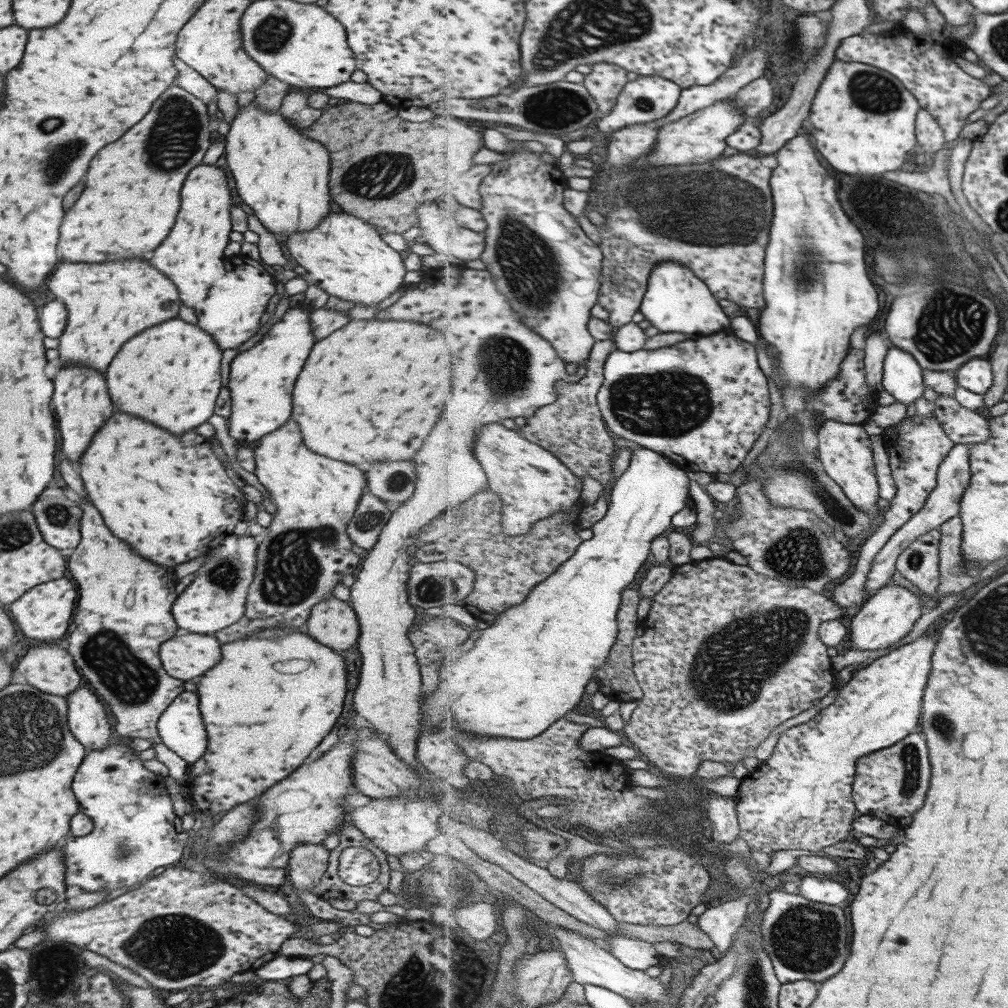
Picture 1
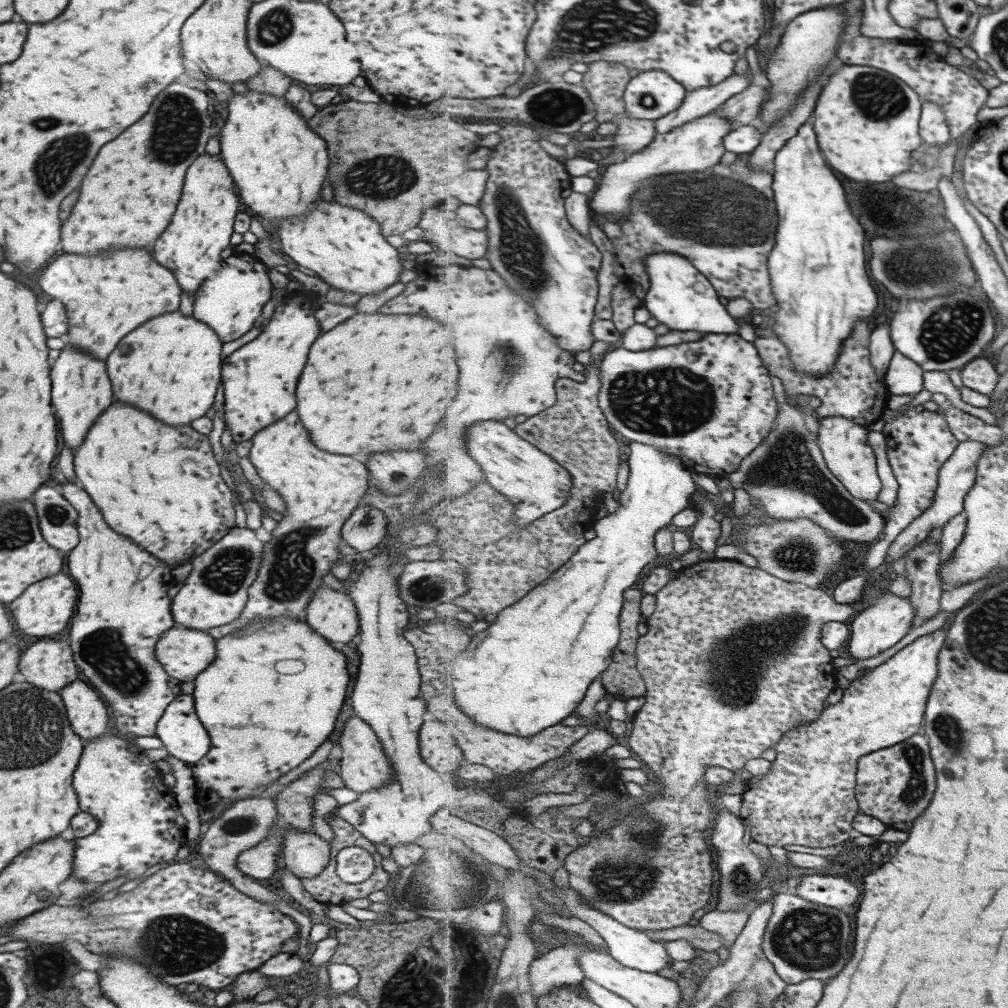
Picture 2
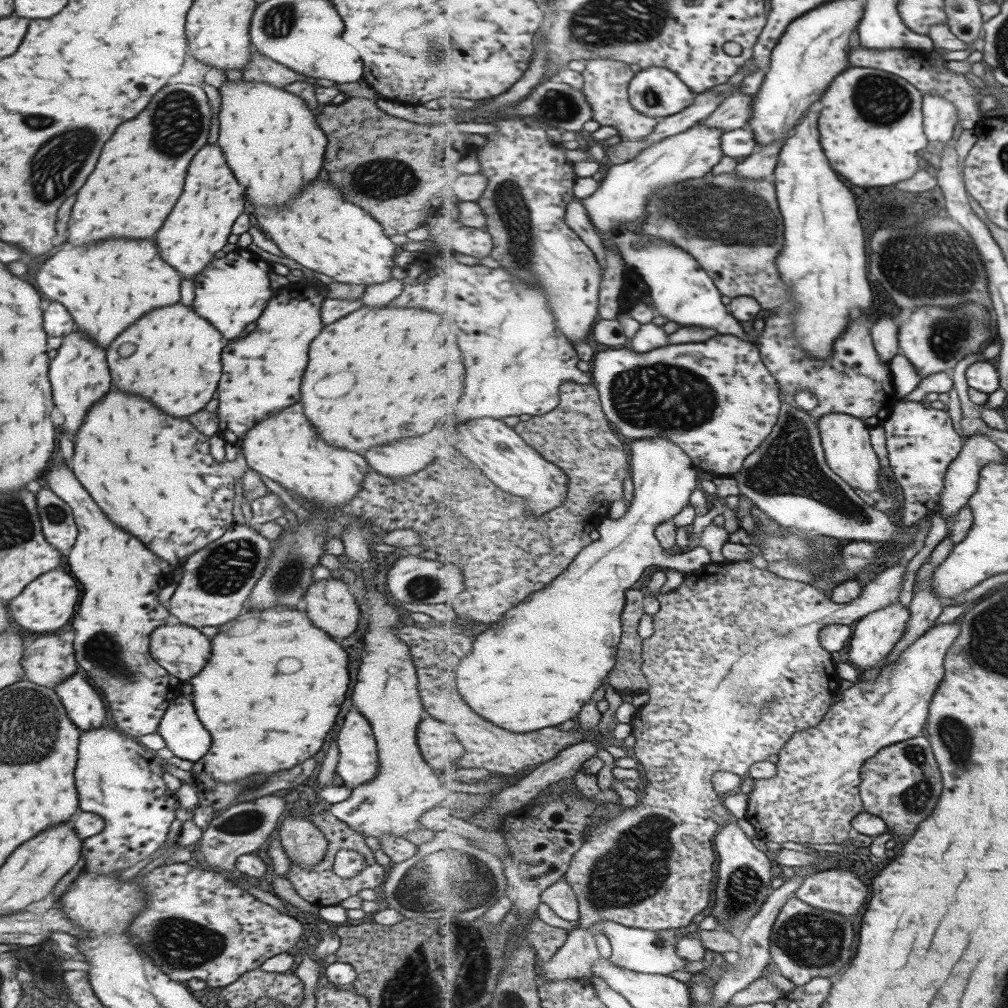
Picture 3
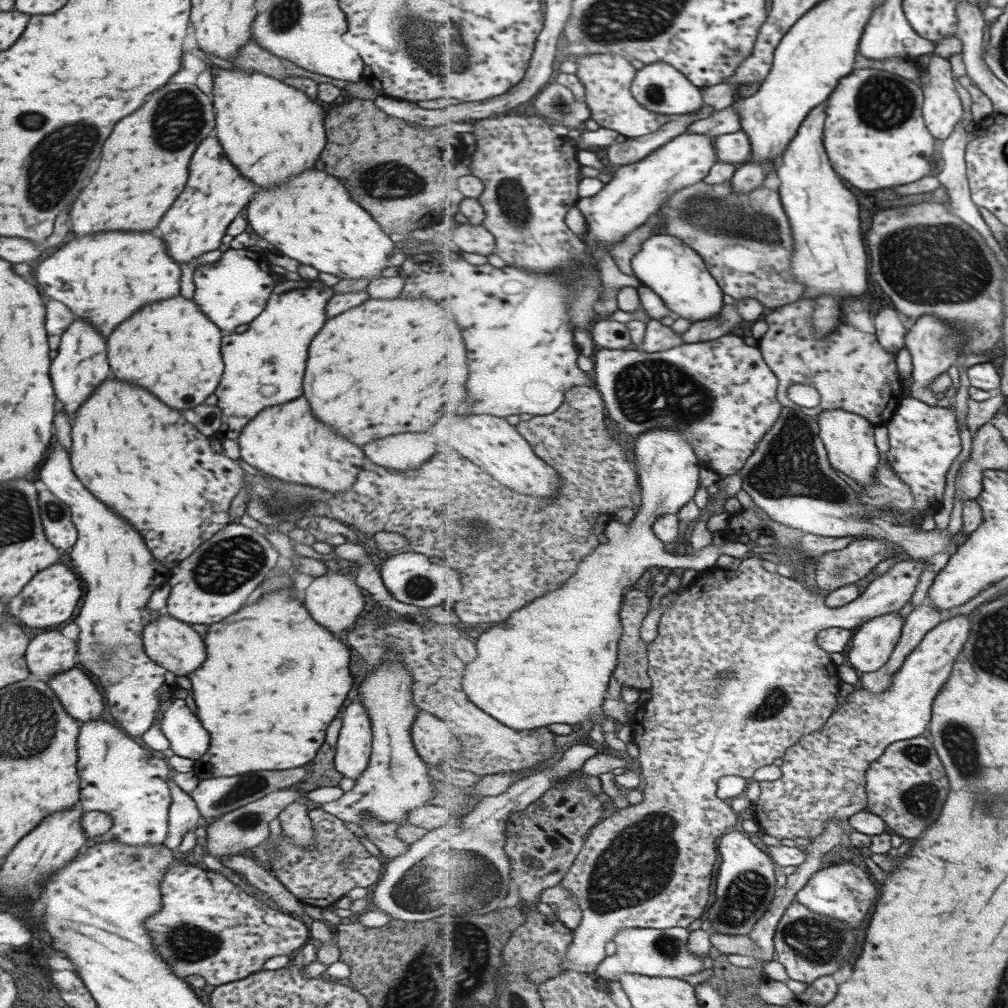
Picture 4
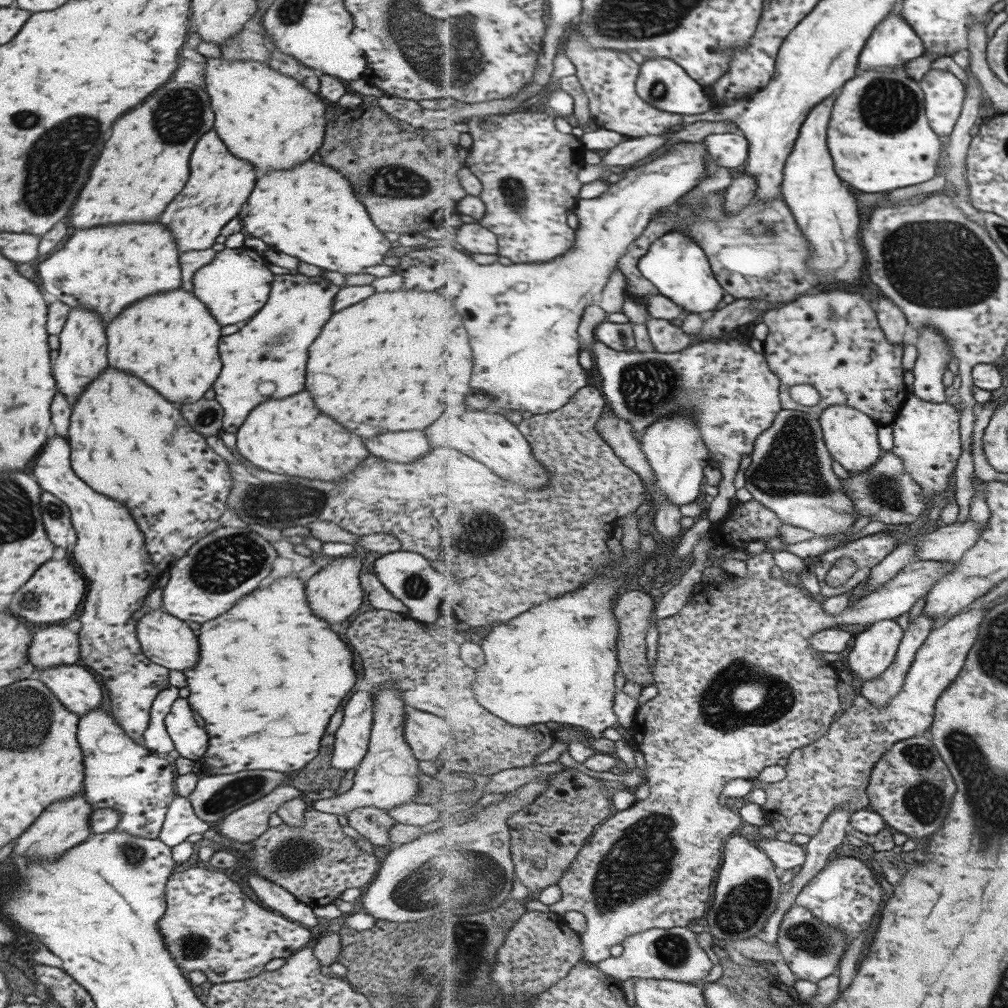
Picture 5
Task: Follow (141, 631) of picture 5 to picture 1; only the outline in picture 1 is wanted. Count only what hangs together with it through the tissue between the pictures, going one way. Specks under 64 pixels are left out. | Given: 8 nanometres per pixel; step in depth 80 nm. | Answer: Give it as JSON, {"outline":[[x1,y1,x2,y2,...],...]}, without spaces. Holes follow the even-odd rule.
{"outline":[[183,632,183,636,173,636,159,645,158,657,160,658,163,670,177,680,186,681,201,676,219,662,220,644,213,635]]}

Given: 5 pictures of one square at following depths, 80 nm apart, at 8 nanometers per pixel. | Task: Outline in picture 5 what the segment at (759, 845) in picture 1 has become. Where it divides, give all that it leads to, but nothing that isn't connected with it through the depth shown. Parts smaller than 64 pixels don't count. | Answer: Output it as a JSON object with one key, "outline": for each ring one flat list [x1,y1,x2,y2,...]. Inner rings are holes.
{"outline":[[989,606,981,609,971,608,965,613,959,613,950,618,941,628,933,630,917,652,916,661,911,665,912,669,908,672,905,686,902,686,903,690,897,696,890,698,887,706,877,708,863,695,855,695,853,704,836,721,832,722,830,732,826,736,816,740,814,744,794,750,794,753,787,758,789,760,785,766,787,778,781,782,763,785,767,793,763,808,770,820,769,826,772,826,775,832,785,831,791,835,798,833,813,838,819,834,823,823,835,809,847,805,853,814,855,811,869,808,868,786,874,766,886,752,892,749,894,744,921,736,921,732,925,732,933,724,935,704,963,670,967,656,980,637,979,626,982,626,987,610]]}

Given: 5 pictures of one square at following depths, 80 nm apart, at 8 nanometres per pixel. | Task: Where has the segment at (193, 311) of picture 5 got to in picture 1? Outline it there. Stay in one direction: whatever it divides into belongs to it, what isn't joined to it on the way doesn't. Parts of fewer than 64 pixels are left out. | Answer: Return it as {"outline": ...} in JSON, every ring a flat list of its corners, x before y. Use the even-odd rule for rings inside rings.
{"outline":[[179,318,131,336,107,366,105,380,115,410,139,416,171,434,181,434,213,414,219,392,221,350,211,336]]}

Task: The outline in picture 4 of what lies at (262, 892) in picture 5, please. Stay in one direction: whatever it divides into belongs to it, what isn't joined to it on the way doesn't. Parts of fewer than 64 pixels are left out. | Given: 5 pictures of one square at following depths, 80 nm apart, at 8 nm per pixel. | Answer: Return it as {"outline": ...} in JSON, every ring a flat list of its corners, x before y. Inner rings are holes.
{"outline":[[233,855,231,858,223,859,220,862,224,867,241,876,247,884,257,888,258,891,267,892,275,903,288,910,288,914,292,912,304,913,295,902,295,899,285,894,286,891,279,882,264,873,259,866,256,866,257,862,254,859,250,859,245,855]]}

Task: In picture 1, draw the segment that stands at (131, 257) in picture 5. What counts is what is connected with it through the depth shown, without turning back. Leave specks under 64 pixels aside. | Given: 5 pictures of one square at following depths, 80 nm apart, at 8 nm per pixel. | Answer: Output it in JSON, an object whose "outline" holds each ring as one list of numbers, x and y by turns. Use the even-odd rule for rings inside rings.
{"outline":[[129,258,119,262,101,262,101,264,61,262,47,276,45,286,66,308,66,325,58,338,59,344,56,348,58,370,61,370,63,366,89,366,91,370,97,370,99,374,103,374,113,354,125,342,125,338,137,334,145,326,153,326,167,318,177,316,177,308,179,308,179,294,171,279,165,278,159,270,155,270,145,260,139,260,139,258]]}

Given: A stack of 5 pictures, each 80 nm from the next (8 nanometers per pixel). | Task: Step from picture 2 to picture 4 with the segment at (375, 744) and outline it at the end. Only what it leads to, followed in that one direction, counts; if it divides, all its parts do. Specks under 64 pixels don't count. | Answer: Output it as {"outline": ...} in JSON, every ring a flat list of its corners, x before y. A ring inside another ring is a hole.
{"outline":[[358,696,358,699,353,700,343,710,341,727,334,747,333,764,335,770,341,773,343,777,351,778,353,781,359,777,364,768,369,765,368,758,371,752,371,739,370,720]]}

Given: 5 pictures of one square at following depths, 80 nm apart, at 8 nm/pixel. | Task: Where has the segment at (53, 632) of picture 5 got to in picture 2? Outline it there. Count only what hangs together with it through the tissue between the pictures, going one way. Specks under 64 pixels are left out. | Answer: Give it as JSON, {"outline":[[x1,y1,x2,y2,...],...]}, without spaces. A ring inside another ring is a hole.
{"outline":[[37,640,23,650,19,672,37,688,58,692,77,679,71,649,64,640]]}

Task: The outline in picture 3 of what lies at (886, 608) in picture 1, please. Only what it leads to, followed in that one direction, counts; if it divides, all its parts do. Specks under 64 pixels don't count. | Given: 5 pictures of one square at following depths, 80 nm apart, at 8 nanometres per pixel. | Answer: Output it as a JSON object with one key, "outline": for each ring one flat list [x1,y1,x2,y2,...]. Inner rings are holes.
{"outline":[[894,602,891,606,872,612,869,616,859,620,853,626,854,632,848,650,848,662,859,671,871,669,875,664,879,664,881,660,894,652,895,645,905,636,910,618,910,609,905,608,899,602]]}

